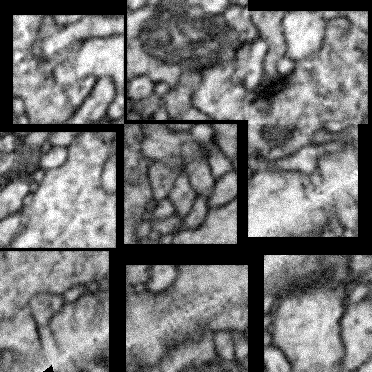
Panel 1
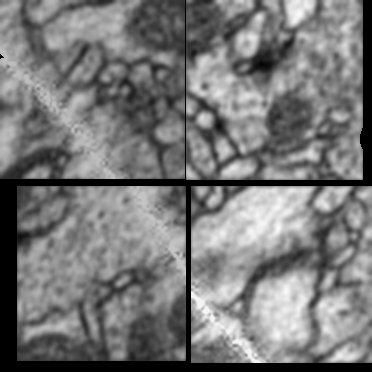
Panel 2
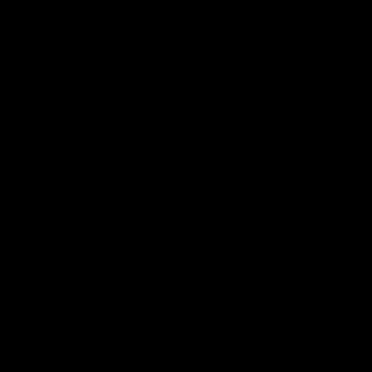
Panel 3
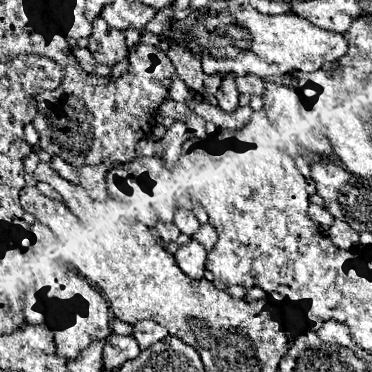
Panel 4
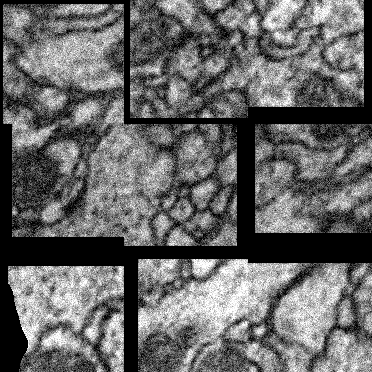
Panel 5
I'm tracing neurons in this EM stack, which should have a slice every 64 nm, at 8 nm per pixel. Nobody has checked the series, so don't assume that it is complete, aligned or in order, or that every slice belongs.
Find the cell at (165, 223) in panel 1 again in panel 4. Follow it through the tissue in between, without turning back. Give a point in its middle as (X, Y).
(169, 232)

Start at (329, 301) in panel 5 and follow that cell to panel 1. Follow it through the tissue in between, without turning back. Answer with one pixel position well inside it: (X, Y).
(308, 329)

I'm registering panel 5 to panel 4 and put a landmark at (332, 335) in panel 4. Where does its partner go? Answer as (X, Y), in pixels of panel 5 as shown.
(56, 340)

